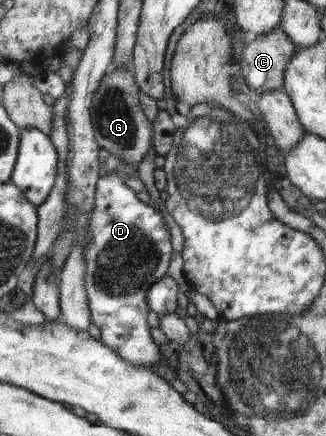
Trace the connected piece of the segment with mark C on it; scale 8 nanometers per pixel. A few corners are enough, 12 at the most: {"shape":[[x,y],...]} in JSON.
{"shape":[[279,26],[245,42],[246,82],[261,94],[282,88],[297,46]]}

